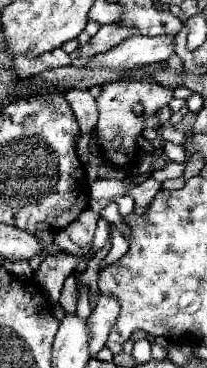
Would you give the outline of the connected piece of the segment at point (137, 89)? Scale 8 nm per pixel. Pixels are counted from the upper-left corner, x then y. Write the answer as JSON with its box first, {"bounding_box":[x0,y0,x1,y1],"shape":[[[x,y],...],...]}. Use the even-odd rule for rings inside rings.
{"bounding_box":[95,76,173,168],"shape":[[[145,76],[141,80],[137,78],[125,78],[117,80],[111,84],[103,86],[101,96],[97,98],[97,108],[99,108],[99,122],[95,126],[97,130],[97,146],[99,146],[99,156],[109,162],[109,166],[115,168],[125,168],[129,162],[137,162],[139,156],[139,146],[137,138],[145,128],[159,128],[157,120],[157,110],[163,108],[167,102],[173,100],[173,90],[171,88],[161,88],[151,76]],[[141,102],[145,106],[143,116],[133,114],[133,104]]]}

